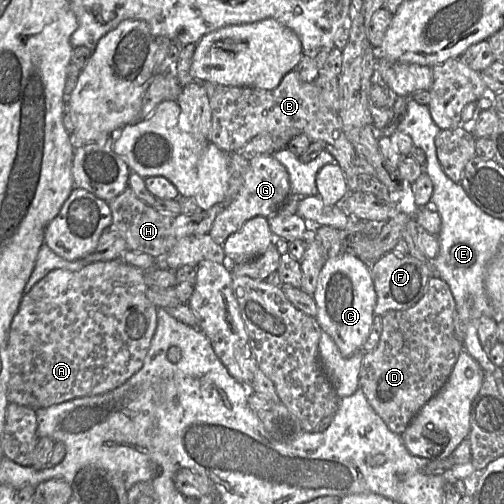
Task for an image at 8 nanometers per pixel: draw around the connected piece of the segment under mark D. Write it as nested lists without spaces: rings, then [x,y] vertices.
[[[433,275],[425,294],[415,305],[404,310],[391,310],[382,316],[382,331],[376,348],[364,351],[359,387],[392,432],[402,434],[405,431],[418,411],[446,383],[460,353],[464,350],[463,342],[455,335],[455,314],[456,301],[449,285],[437,275]]]

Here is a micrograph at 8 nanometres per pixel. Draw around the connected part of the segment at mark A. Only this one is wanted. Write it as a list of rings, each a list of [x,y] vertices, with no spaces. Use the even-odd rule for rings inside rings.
[[[123,259],[98,261],[71,271],[56,269],[39,280],[21,299],[8,342],[8,388],[33,395],[40,407],[111,391],[143,366],[155,334],[157,306],[147,297],[144,270]]]

